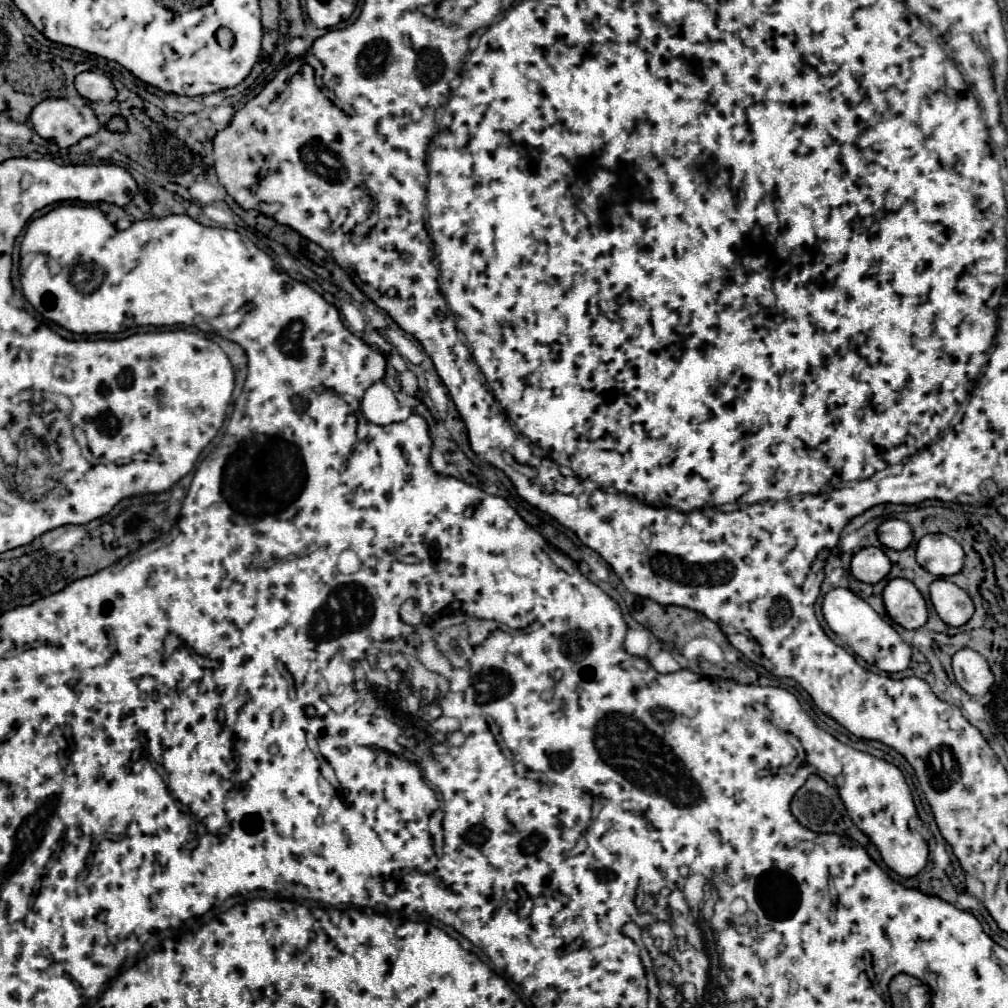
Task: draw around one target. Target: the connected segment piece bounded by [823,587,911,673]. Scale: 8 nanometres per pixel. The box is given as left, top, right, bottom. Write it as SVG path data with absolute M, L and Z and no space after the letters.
M841 587L829 591L823 599L823 615L831 631L837 633L867 663L877 665L881 671L887 673L897 673L909 667L911 647L899 637L899 633L885 619L881 619L873 611L873 607L867 601L857 597L853 591Z

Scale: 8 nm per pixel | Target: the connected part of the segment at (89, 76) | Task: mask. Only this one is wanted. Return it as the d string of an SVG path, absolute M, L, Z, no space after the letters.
M93 71L79 73L75 77L75 89L87 101L113 101L117 97L117 91L115 91L111 79L105 75L93 73Z

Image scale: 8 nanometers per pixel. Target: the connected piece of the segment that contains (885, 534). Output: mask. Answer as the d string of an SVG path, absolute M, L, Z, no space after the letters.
M889 519L885 521L879 529L877 529L877 535L879 535L879 541L889 547L889 549L895 549L895 551L901 551L901 549L907 549L913 541L913 531L909 527L909 523L905 521L899 521L899 519Z

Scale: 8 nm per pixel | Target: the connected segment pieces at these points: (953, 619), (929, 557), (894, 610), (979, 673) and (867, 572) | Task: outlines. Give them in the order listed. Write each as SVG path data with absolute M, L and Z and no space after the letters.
M945 579L933 581L931 603L933 603L935 611L939 613L939 617L951 627L965 625L975 611L971 597L961 587L957 587L955 583L945 581Z
M925 535L917 543L919 565L935 577L949 577L963 569L963 547L949 535Z
M901 579L889 581L883 591L883 601L889 617L897 625L905 629L919 629L927 623L929 617L927 603L911 581L901 581Z
M967 647L953 655L953 673L961 689L975 697L985 695L995 683L995 677L985 657L981 657L977 651Z
M865 547L853 555L851 573L863 583L879 583L891 571L891 561L879 547Z

